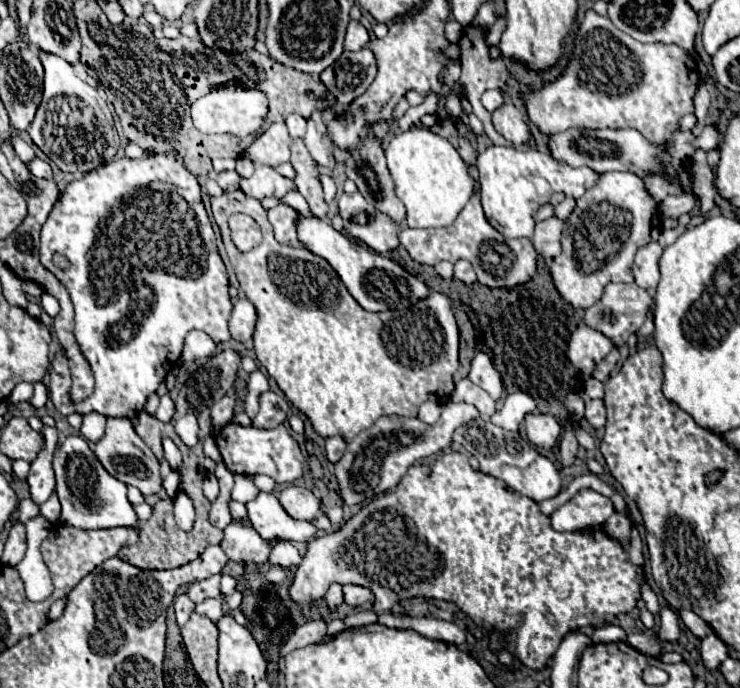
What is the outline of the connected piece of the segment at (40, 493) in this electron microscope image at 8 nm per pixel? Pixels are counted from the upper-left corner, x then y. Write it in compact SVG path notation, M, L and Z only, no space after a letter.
M45 426L43 438L45 438L45 446L39 452L39 456L31 462L31 470L29 470L29 476L27 476L31 500L35 504L43 504L55 490L51 460L53 460L53 452L57 448L57 430Z

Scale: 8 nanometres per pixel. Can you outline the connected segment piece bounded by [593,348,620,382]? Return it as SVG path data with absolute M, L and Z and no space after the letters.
M614 348L595 368L593 377L601 382L609 379L611 372L616 368L620 360L617 348Z

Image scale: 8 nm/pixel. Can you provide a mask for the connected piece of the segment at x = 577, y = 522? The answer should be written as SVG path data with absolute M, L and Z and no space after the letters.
M581 490L573 500L551 514L551 528L557 532L595 528L603 524L613 512L615 510L609 498L593 490Z

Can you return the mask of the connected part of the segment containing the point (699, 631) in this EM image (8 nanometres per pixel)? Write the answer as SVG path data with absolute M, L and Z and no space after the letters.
M681 610L679 612L679 616L681 616L681 620L683 620L683 624L695 634L695 636L699 636L699 638L703 638L703 636L707 636L709 632L711 632L711 628L709 628L709 624L705 624L693 610Z

